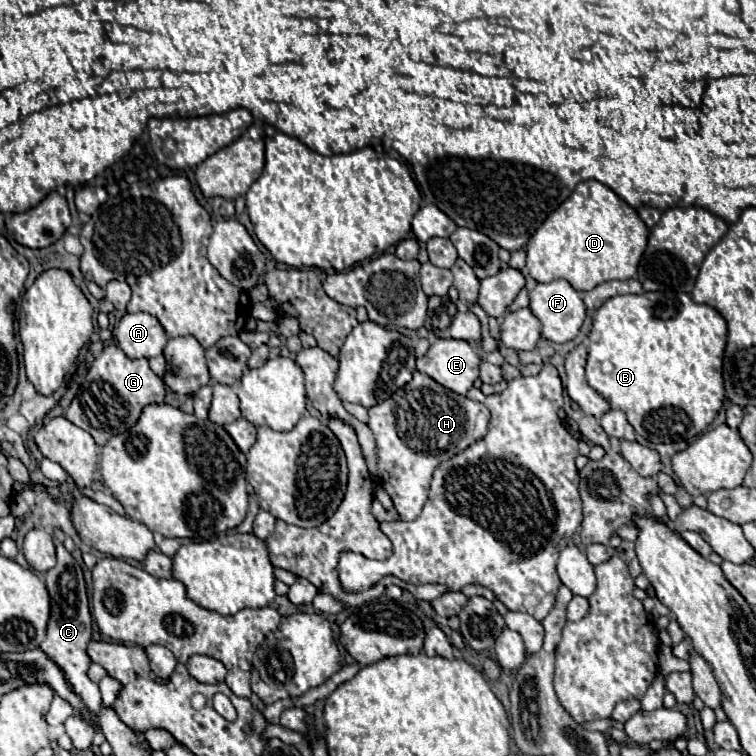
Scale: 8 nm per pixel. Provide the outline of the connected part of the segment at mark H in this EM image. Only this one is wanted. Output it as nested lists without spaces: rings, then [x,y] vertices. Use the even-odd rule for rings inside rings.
[[[414,371],[412,381],[386,401],[368,407],[368,427],[376,441],[382,485],[402,521],[414,521],[420,515],[428,499],[434,469],[482,439],[488,431],[488,423],[490,413],[486,405],[442,387],[420,371]]]

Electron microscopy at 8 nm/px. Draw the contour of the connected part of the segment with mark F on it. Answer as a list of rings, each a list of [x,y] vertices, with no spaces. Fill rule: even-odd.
[[[556,279],[556,281],[544,283],[544,285],[538,283],[536,289],[532,289],[528,293],[528,299],[530,299],[530,311],[542,323],[542,337],[546,337],[548,341],[554,341],[554,343],[566,343],[578,335],[578,331],[584,323],[584,317],[586,317],[586,305],[580,299],[578,291],[566,279]]]

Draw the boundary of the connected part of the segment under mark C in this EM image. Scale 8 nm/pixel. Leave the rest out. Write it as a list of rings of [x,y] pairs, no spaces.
[[[56,541],[56,555],[58,555],[56,565],[46,573],[46,587],[50,593],[50,621],[48,621],[48,629],[46,629],[46,639],[40,643],[40,649],[48,655],[50,661],[54,661],[62,669],[68,685],[82,699],[84,707],[92,715],[98,715],[104,705],[100,699],[98,683],[94,683],[88,677],[88,667],[92,661],[86,653],[86,647],[92,641],[92,617],[90,617],[90,609],[88,609],[88,597],[86,597],[82,569],[74,561],[74,557],[64,549],[64,545],[58,541]]]

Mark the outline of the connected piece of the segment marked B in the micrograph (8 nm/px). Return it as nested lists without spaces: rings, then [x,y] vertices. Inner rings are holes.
[[[640,293],[608,299],[594,315],[588,335],[586,381],[612,409],[626,413],[630,425],[652,443],[690,441],[706,431],[724,401],[722,357],[726,347],[726,321],[710,305],[698,305],[686,293]]]

